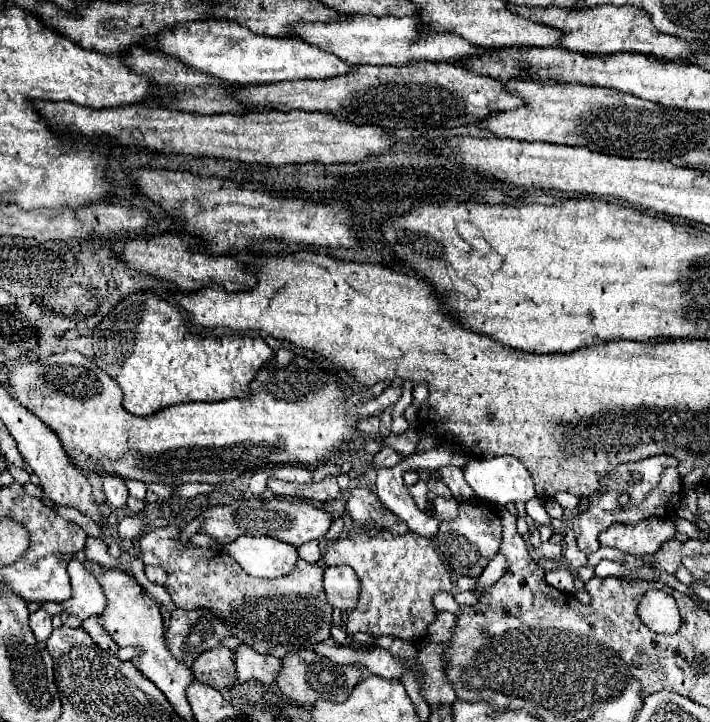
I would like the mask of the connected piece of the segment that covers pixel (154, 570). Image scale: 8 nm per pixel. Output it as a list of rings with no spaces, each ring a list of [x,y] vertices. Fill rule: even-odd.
[[[146,566],[146,576],[154,584],[166,584],[166,570],[158,566]]]

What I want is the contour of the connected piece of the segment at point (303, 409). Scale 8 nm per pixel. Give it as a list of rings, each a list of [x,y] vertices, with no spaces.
[[[284,346],[256,374],[250,398],[188,402],[138,418],[124,410],[122,390],[96,366],[96,360],[82,366],[52,362],[54,356],[40,356],[40,360],[34,356],[26,358],[26,366],[12,370],[14,396],[58,434],[78,468],[94,474],[114,472],[144,484],[222,484],[246,470],[254,472],[274,464],[320,464],[344,442],[360,436],[358,422],[376,416],[380,408],[392,408],[402,394],[400,386],[392,386],[378,398],[352,402],[350,380],[342,368],[318,354],[298,354],[292,346]]]

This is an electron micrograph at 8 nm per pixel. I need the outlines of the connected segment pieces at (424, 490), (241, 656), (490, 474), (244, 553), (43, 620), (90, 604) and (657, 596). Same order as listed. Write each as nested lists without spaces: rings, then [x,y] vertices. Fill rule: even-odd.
[[[418,480],[416,484],[412,484],[412,486],[408,486],[408,492],[410,492],[410,496],[414,498],[414,502],[416,502],[416,506],[420,508],[420,510],[426,510],[426,506],[428,506],[428,486],[426,486],[426,482],[424,480]]]
[[[250,646],[238,648],[234,662],[236,662],[236,674],[238,674],[240,682],[248,682],[254,678],[268,686],[274,684],[278,672],[282,668],[280,666],[282,662],[278,658],[254,652],[254,648],[250,648]]]
[[[498,456],[498,458],[490,458],[490,460],[472,460],[464,466],[464,478],[466,478],[468,486],[474,490],[476,498],[488,500],[492,504],[506,506],[510,502],[514,502],[514,504],[528,502],[536,496],[534,480],[532,480],[530,472],[514,456]]]
[[[238,536],[224,546],[244,572],[256,578],[280,578],[294,570],[298,562],[298,550],[292,544],[274,540],[270,536]]]
[[[44,608],[36,610],[34,614],[30,614],[30,628],[32,628],[34,636],[40,642],[46,642],[48,636],[52,634],[52,618],[50,618],[50,614]]]
[[[76,552],[68,562],[68,574],[72,582],[72,598],[62,606],[68,614],[74,614],[82,620],[90,616],[100,616],[106,608],[106,594],[98,584],[98,578],[86,568],[84,552]]]
[[[648,591],[640,604],[638,614],[642,624],[658,634],[674,634],[680,628],[680,614],[674,598],[667,593]]]

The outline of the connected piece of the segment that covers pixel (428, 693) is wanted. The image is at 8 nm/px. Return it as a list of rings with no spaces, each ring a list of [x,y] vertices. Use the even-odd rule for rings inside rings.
[[[426,644],[416,658],[424,678],[422,694],[430,706],[454,704],[456,700],[454,688],[446,676],[446,650],[448,644]]]

